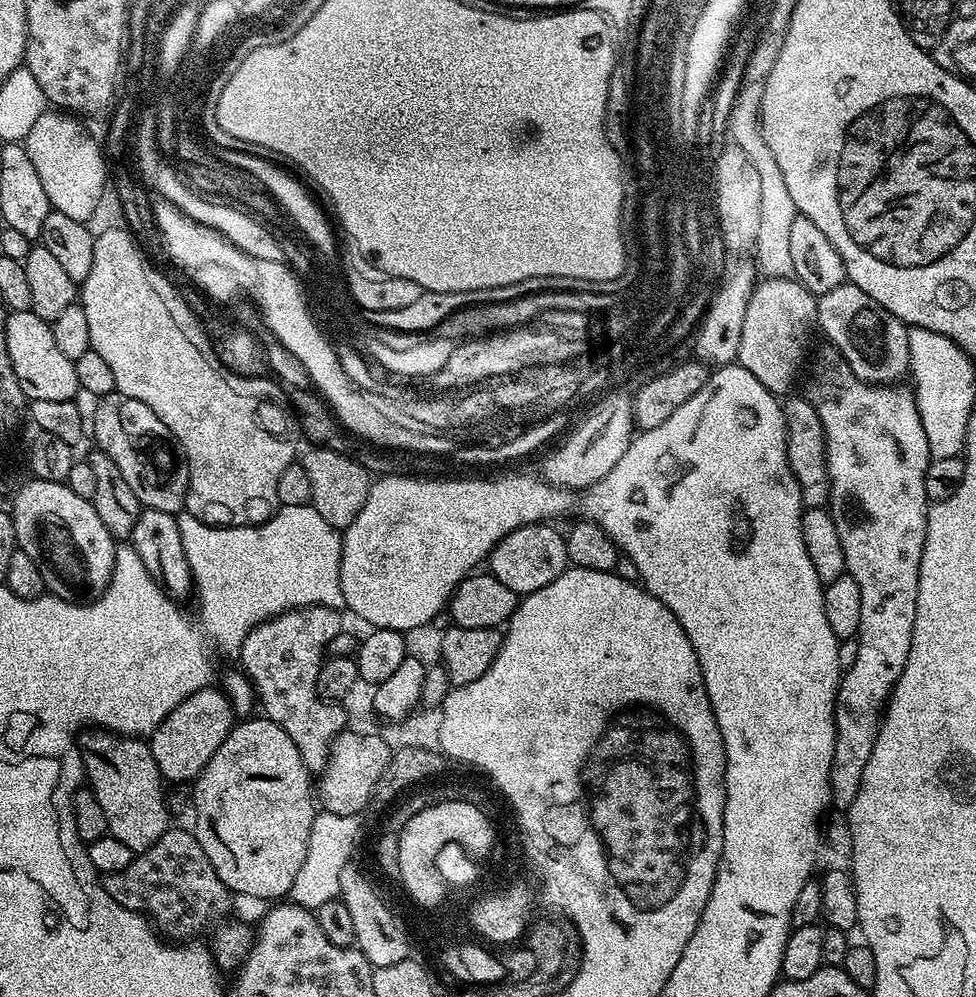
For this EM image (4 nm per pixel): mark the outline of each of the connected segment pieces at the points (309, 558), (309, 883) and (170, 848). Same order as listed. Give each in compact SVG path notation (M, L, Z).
M311 504L281 506L264 524L251 526L213 526L203 524L188 511L176 516L182 534L182 550L190 562L195 599L200 599L200 628L220 648L238 650L250 630L274 616L294 608L321 604L337 610L345 607L340 581L341 533L318 514Z
M320 810L313 815L310 844L302 862L302 870L298 870L298 878L294 878L290 893L291 903L314 910L322 906L322 902L330 902L339 897L342 866L346 866L353 859L352 851L360 840L360 822L360 816L350 814L334 814Z
M169 827L168 832L162 834L162 838L158 838L158 842L154 842L154 846L137 853L129 866L126 866L126 870L105 873L101 877L101 884L107 894L119 905L143 914L165 937L171 938L173 941L184 942L187 941L184 940L187 936L196 936L199 932L206 931L207 928L217 927L212 940L210 939L210 951L217 969L225 968L229 974L235 973L252 949L253 929L248 929L246 925L239 924L236 920L224 920L232 908L234 896L224 885L222 878L218 878L214 866L210 866L210 858L206 858L206 850L202 850L195 831L188 829L187 832L184 828Z

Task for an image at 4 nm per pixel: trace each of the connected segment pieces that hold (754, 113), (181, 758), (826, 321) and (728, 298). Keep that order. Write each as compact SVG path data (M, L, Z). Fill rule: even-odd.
M770 12L764 33L758 38L755 37L752 53L748 59L748 71L742 78L740 89L728 115L726 133L727 139L732 139L748 155L745 156L747 163L752 164L754 170L758 170L758 178L762 181L761 218L758 223L754 260L759 271L768 278L788 278L792 276L794 270L794 262L790 258L790 225L798 213L794 206L794 198L790 198L786 178L782 170L778 170L778 162L774 162L774 154L770 154L770 146L766 146L766 138L760 125L762 94L766 86L766 78L782 50L782 42L784 35L788 33L790 18L791 16L784 16L784 12Z
M219 687L199 688L194 694L190 694L190 698L170 710L170 714L153 730L150 737L154 762L161 777L168 782L195 781L210 758L214 758L218 746L226 742L226 734L230 734L233 723L232 707Z
M845 282L834 290L819 293L816 302L816 324L824 331L827 343L842 354L860 380L868 384L895 385L909 375L909 325L902 323L890 310L883 308L857 284Z
M744 258L728 272L724 285L714 292L707 311L694 332L696 338L695 359L709 366L731 364L739 357L742 322L746 322L746 306L758 283L758 268L751 259ZM749 260L749 261L748 261Z

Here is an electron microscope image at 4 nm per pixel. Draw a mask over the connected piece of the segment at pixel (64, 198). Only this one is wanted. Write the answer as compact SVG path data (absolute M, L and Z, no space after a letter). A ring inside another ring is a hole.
M45 110L22 143L30 154L30 162L34 162L34 170L38 170L38 178L42 178L46 198L53 209L75 220L88 222L104 196L104 183L109 183L110 168L108 170L104 165L106 156L101 145L96 145L95 138L79 122L75 115Z

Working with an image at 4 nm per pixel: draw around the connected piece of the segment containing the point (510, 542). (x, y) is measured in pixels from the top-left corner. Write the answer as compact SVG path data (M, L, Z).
M548 522L527 524L506 534L506 538L502 538L489 554L486 561L487 571L498 578L502 586L514 590L520 598L529 596L534 590L542 590L542 586L550 586L554 578L558 578L570 567L565 533L552 527L556 526Z

